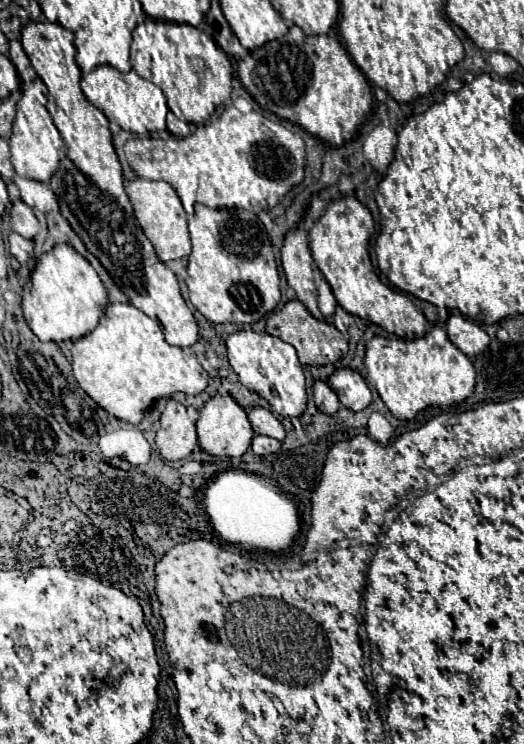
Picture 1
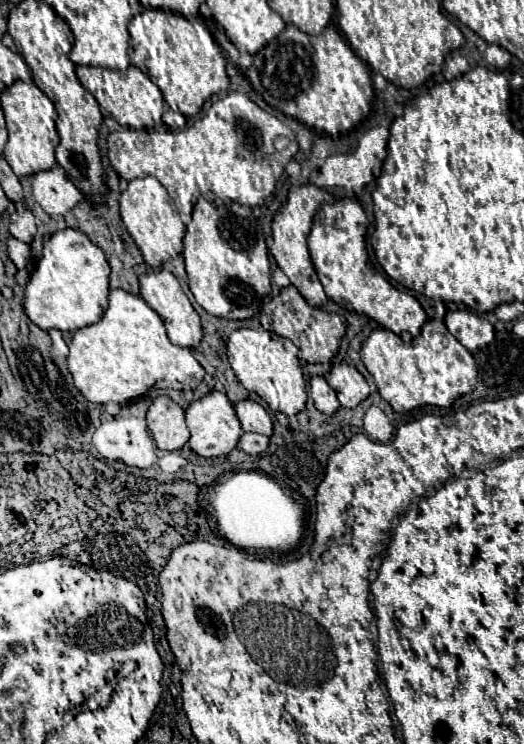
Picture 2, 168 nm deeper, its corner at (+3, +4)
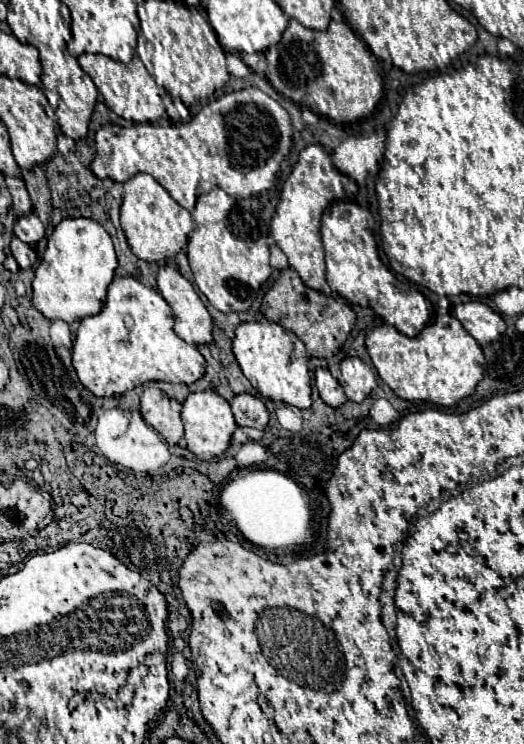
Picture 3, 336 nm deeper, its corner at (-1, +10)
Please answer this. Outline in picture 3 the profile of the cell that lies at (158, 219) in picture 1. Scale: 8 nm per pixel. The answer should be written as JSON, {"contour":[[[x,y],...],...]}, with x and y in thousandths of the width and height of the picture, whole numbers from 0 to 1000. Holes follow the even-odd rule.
{"contour":[[[258,234],[250,242],[239,245],[231,274],[231,306],[258,344],[288,355],[303,355],[319,347],[330,347],[357,331],[361,315],[368,312],[372,301],[365,296],[365,288],[353,280],[345,280],[288,234]]]}

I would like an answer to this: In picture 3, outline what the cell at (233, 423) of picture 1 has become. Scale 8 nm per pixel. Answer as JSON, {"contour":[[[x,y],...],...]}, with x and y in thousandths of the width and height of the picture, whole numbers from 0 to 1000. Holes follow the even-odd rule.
{"contour":[[[391,524],[391,527],[368,527],[368,530],[361,530],[357,538],[349,540],[345,565],[353,570],[357,602],[372,613],[380,613],[384,618],[403,618],[410,613],[422,613],[437,602],[441,586],[452,578],[452,567],[445,562],[437,540],[422,530],[414,530],[410,524]]]}

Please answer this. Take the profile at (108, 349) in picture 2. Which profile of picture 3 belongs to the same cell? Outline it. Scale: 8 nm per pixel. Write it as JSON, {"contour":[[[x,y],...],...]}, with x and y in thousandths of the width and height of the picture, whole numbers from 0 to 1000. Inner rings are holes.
{"contour":[[[219,374],[208,384],[204,406],[193,422],[155,430],[139,460],[139,492],[155,516],[181,532],[227,532],[292,511],[365,519],[391,503],[391,481],[380,476],[376,465],[357,462],[330,446],[330,425],[323,409],[296,387],[281,387],[258,374]]]}

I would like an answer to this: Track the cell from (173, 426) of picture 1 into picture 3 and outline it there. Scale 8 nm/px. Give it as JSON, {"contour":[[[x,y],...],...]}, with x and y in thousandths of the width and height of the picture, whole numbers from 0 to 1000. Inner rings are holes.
{"contour":[[[277,522],[269,532],[269,559],[292,573],[319,597],[338,597],[349,589],[349,567],[345,556],[326,546],[326,535],[303,522]]]}

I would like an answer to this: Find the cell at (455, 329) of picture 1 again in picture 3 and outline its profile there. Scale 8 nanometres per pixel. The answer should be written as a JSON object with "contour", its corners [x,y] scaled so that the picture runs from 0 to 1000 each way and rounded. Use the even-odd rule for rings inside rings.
{"contour":[[[891,406],[865,413],[865,423],[884,441],[922,465],[941,460],[952,449],[964,446],[964,433],[956,422],[948,422],[941,414],[918,406]]]}

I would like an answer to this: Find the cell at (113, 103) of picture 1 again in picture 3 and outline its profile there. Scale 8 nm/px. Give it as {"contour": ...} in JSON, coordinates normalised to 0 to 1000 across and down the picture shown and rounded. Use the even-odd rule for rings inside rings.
{"contour":[[[155,73],[151,89],[174,102],[177,113],[200,132],[200,142],[216,148],[223,156],[246,164],[300,164],[315,153],[307,118],[300,116],[300,110],[277,94],[273,83],[261,75],[246,86],[235,86],[193,73]]]}

